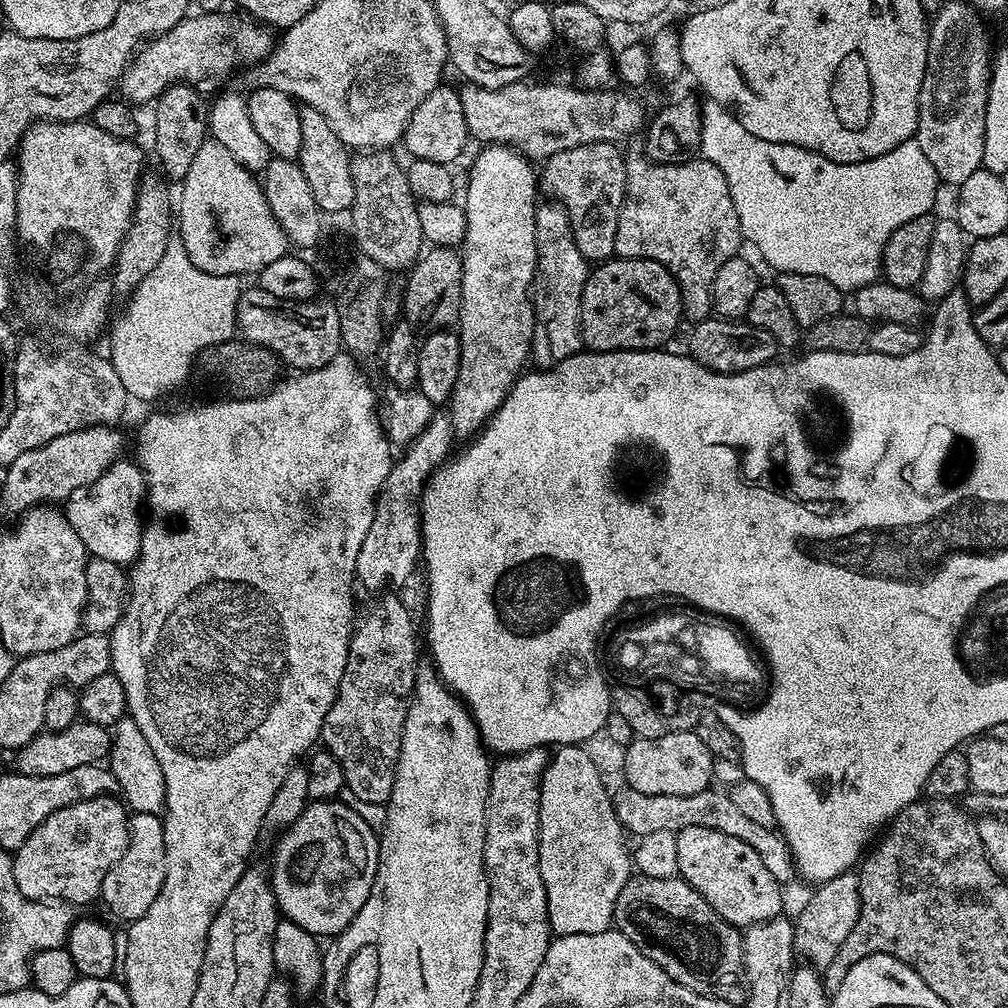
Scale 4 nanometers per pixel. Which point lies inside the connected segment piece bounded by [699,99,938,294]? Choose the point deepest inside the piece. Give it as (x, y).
(806, 214)

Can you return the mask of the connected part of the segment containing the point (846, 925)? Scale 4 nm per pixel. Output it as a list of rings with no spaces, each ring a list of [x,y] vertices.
[[[855,871],[843,872],[838,878],[830,878],[815,889],[816,893],[804,904],[804,909],[794,916],[796,951],[809,965],[823,970],[846,942],[846,934],[854,930],[860,913],[860,877]]]

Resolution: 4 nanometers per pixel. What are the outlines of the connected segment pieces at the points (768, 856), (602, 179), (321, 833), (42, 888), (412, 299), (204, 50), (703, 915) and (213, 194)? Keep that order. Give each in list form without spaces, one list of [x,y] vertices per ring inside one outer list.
[[[624,786],[621,787],[620,793],[612,796],[612,805],[616,811],[618,822],[624,827],[625,833],[631,834],[633,837],[639,838],[646,834],[655,834],[657,830],[670,830],[671,832],[681,832],[690,826],[706,826],[710,830],[722,830],[722,834],[730,834],[730,838],[739,838],[741,842],[746,842],[746,846],[754,846],[754,854],[758,854],[758,858],[762,858],[762,866],[766,866],[766,870],[770,870],[770,874],[782,886],[788,886],[792,879],[797,879],[798,873],[794,863],[792,849],[784,841],[784,837],[780,835],[776,828],[767,828],[766,826],[757,826],[749,816],[741,813],[731,798],[731,795],[724,790],[709,790],[699,792],[698,794],[638,794],[638,790]]]
[[[615,143],[583,144],[574,146],[574,150],[562,150],[562,154],[554,154],[543,161],[538,180],[549,192],[553,201],[559,202],[570,218],[570,230],[574,234],[574,242],[578,250],[590,262],[603,262],[616,251],[616,235],[618,234],[618,218],[624,201],[626,190],[626,170],[624,169],[625,153],[619,152]]]
[[[314,800],[304,813],[283,832],[279,833],[276,849],[272,852],[270,879],[279,915],[302,926],[317,938],[335,938],[362,910],[362,902],[370,898],[370,886],[376,881],[376,867],[380,861],[380,841],[377,833],[358,816],[350,805],[335,800]]]
[[[112,794],[80,800],[77,804],[50,814],[50,818],[46,818],[46,822],[42,822],[42,826],[38,826],[34,834],[30,834],[30,838],[26,838],[26,842],[22,842],[22,846],[12,856],[14,882],[18,882],[18,890],[22,890],[28,900],[37,902],[63,902],[77,906],[76,904],[88,904],[91,900],[99,901],[102,882],[110,866],[114,866],[114,862],[118,862],[118,858],[126,854],[129,815],[123,799]]]
[[[429,247],[412,264],[407,275],[408,285],[404,288],[402,314],[405,321],[420,330],[444,330],[459,321],[462,302],[462,256],[456,248]]]
[[[223,11],[189,14],[166,34],[149,40],[120,75],[119,95],[136,106],[151,105],[172,84],[208,80],[230,71],[235,64],[255,66],[266,59],[274,47],[273,33],[265,25],[243,15],[224,15]]]
[[[636,874],[622,886],[622,894],[618,894],[616,903],[616,915],[614,917],[615,931],[622,933],[626,938],[630,938],[632,945],[646,958],[650,958],[670,978],[674,978],[676,984],[686,986],[703,996],[715,996],[734,1006],[740,1006],[746,1000],[746,988],[743,983],[736,984],[736,976],[741,975],[744,966],[744,937],[741,929],[732,924],[728,924],[698,894],[698,890],[680,879],[679,875],[670,878],[646,878]]]
[[[211,138],[202,142],[190,171],[179,185],[178,192],[178,231],[186,254],[198,270],[215,276],[238,276],[247,278],[248,275],[258,274],[264,268],[279,265],[284,251],[290,248],[282,226],[278,226],[278,218],[270,210],[264,197],[261,181],[245,168],[222,142]]]

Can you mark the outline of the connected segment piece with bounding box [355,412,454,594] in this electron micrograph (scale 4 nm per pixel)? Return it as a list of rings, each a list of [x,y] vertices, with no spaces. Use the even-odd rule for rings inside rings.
[[[433,413],[422,434],[393,461],[390,474],[376,496],[374,522],[370,522],[370,531],[362,542],[362,550],[358,550],[355,583],[359,587],[361,584],[366,591],[376,592],[372,594],[384,594],[406,583],[415,568],[417,571],[422,560],[421,494],[429,477],[447,459],[452,440],[454,433],[451,417],[447,413]]]

